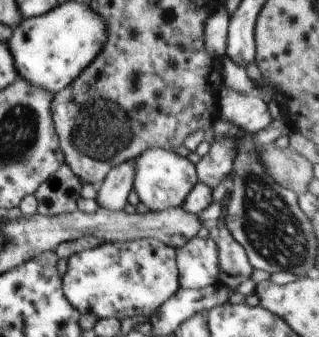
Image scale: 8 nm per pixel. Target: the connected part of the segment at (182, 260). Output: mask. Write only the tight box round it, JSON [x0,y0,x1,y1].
[175,237,219,289]

